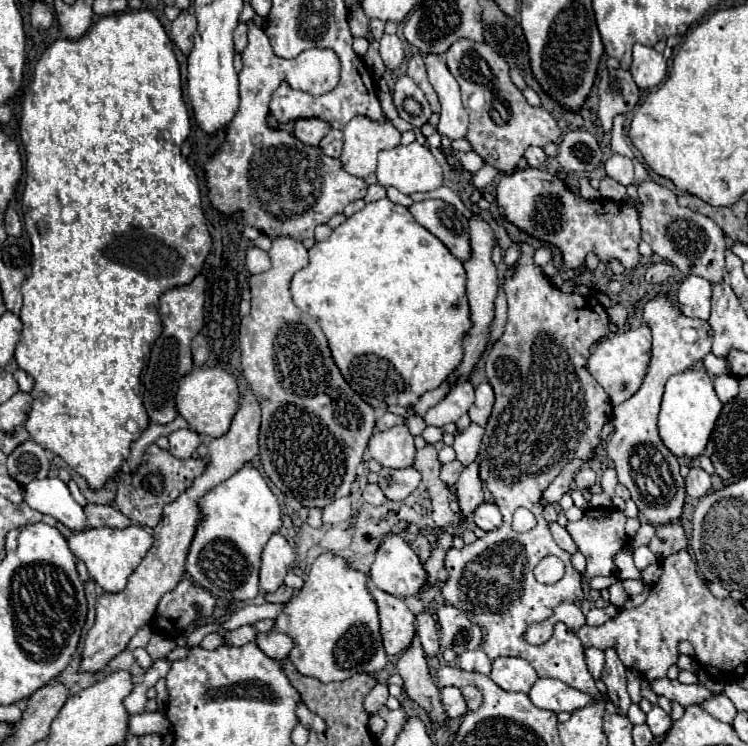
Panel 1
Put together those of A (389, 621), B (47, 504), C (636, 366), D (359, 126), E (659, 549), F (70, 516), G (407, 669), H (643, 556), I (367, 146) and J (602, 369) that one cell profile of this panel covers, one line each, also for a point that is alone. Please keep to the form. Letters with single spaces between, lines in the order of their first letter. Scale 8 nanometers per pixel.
A
B F
C J
D I
E
G
H

